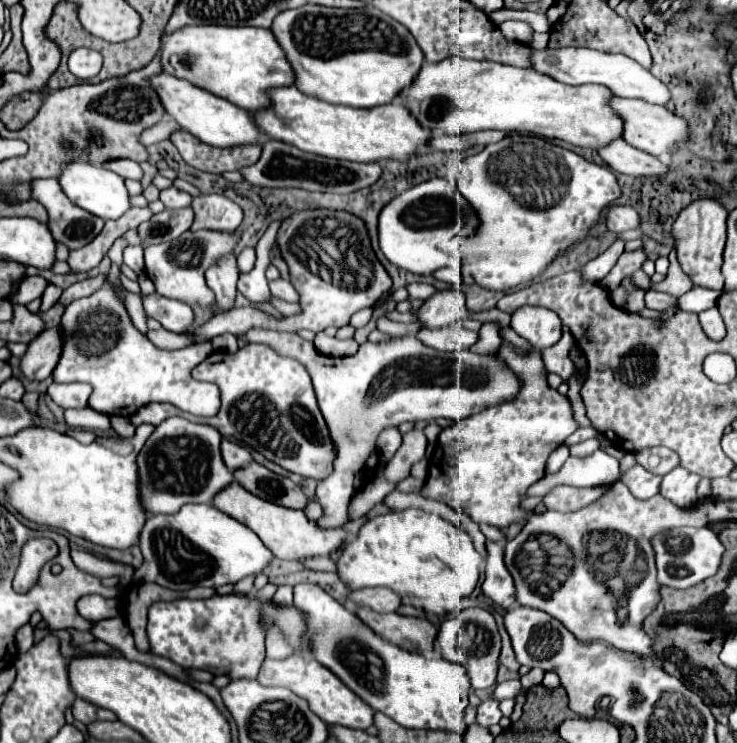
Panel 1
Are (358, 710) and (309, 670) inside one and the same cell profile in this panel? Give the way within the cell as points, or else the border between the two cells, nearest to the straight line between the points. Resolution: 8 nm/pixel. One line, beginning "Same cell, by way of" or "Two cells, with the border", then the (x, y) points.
Same cell, by way of (350, 708), (333, 689), (324, 689)

